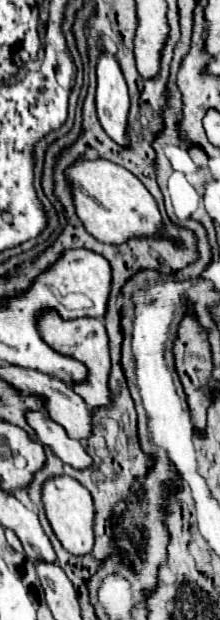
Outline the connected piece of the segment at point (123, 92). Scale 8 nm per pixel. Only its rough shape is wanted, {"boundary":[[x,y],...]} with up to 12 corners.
{"boundary":[[117,60],[97,64],[97,116],[119,146],[129,146],[129,92]]}

